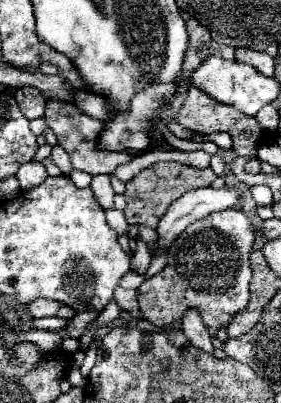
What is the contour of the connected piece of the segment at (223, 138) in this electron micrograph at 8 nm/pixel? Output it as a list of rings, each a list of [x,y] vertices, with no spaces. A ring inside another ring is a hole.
[[[216,132],[210,135],[203,134],[194,134],[191,141],[201,142],[201,141],[210,141],[214,142],[220,150],[232,150],[232,139],[228,133],[225,132]]]

